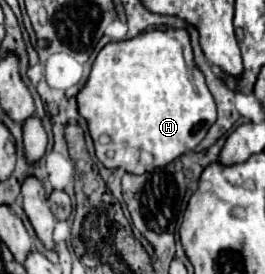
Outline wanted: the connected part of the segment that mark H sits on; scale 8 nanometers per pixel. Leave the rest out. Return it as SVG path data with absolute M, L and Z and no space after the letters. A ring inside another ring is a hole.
M154 29L132 39L108 43L96 55L90 77L76 95L76 103L78 113L88 123L100 163L106 169L124 169L134 175L164 167L186 151L192 151L216 121L216 103L206 87L204 75L192 61L190 37L184 29Z

